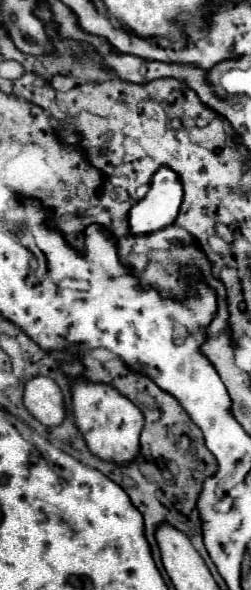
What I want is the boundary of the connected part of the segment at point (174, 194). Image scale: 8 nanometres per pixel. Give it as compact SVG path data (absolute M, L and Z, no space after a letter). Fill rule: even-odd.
M161 166L151 182L151 188L143 200L139 200L129 212L129 226L133 234L151 234L173 224L183 202L183 186L179 176Z

